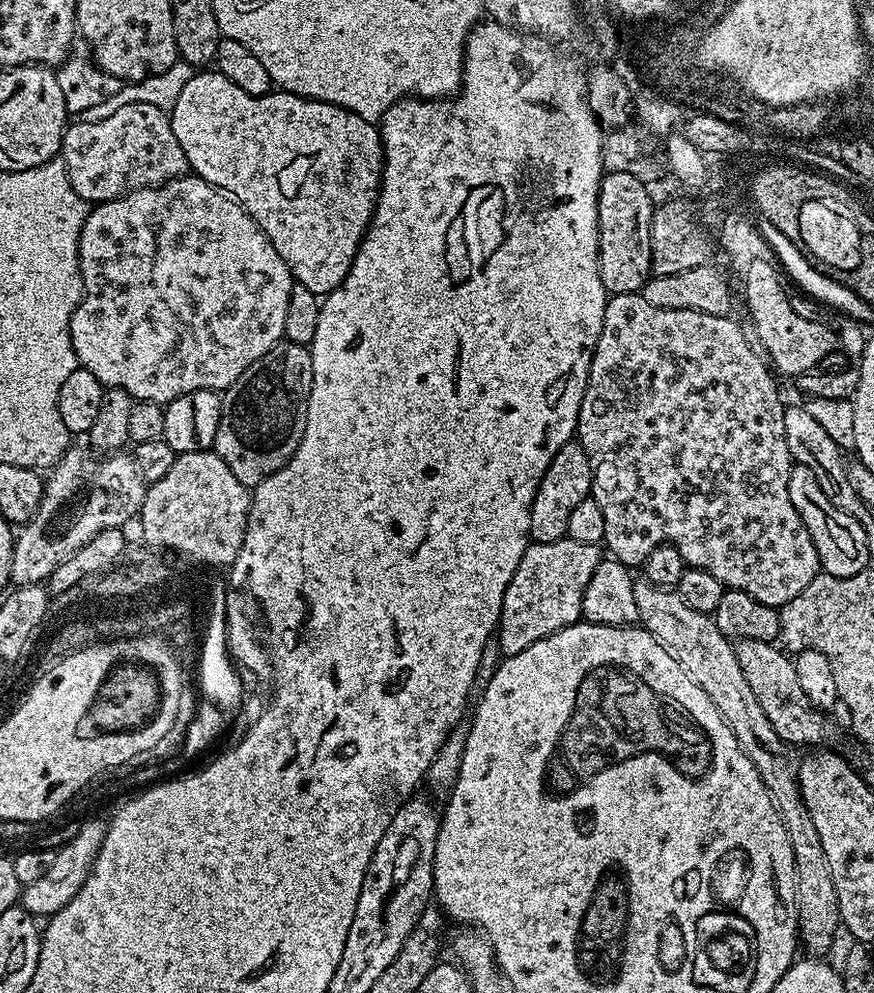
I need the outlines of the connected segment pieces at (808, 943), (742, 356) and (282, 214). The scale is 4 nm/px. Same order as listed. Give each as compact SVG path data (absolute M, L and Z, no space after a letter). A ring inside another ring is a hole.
M647 578L633 579L634 602L638 602L638 624L646 629L706 690L706 698L714 702L718 714L730 726L734 738L738 738L738 746L754 762L754 770L762 778L762 782L768 787L768 793L776 803L776 813L780 815L780 821L786 826L786 834L790 838L790 846L794 850L794 870L796 871L796 909L794 915L798 925L798 940L801 945L809 948L809 953L824 954L828 947L836 940L836 931L841 931L840 907L838 906L838 894L834 890L834 882L830 874L830 862L826 862L826 850L822 850L822 838L818 838L818 830L814 827L814 821L810 818L810 810L806 810L806 802L800 793L800 784L796 781L794 766L784 757L786 745L784 741L774 734L774 726L770 726L770 718L762 711L758 698L750 691L745 676L742 674L742 666L738 666L736 649L733 641L718 630L715 619L707 612L690 610L686 602L675 590L671 588L658 588L651 584Z
M640 292L609 295L602 318L602 334L592 351L586 390L578 410L576 436L584 448L586 458L590 458L591 499L598 502L605 522L603 547L607 551L609 548L612 551L609 553L615 559L621 564L640 566L658 545L672 544L678 554L682 554L687 567L706 570L714 574L714 578L718 578L725 589L742 590L750 594L750 598L758 598L758 602L779 610L786 602L790 602L790 598L798 598L798 594L802 594L802 590L806 590L806 586L810 586L810 582L821 575L822 569L814 542L802 518L798 518L794 502L790 502L790 470L794 461L786 446L786 404L780 401L780 392L776 389L777 377L770 371L761 353L748 345L747 338L732 319L731 315L702 314L698 310L662 310L662 306L650 306L650 302L646 302Z
M215 70L197 72L200 72L197 76L192 76L184 85L179 85L178 102L174 102L174 106L170 109L174 138L178 138L178 146L186 150L189 169L206 182L227 192L256 219L266 238L270 238L274 250L278 250L282 262L286 262L286 266L291 270L295 283L306 286L306 290L310 290L315 296L321 298L327 296L346 278L368 229L368 223L372 220L376 200L380 196L380 178L384 175L384 144L380 140L379 127L373 121L358 118L358 114L347 112L345 108L340 108L336 104L309 100L307 96L296 96L293 92L279 90L273 90L266 96L251 96L246 94L246 90L238 90L238 86L234 86L234 82L230 82L230 78L226 78L221 72Z

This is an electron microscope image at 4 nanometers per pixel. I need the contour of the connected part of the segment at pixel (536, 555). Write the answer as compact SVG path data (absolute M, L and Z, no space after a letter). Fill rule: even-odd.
M567 538L558 542L529 543L527 550L522 554L522 562L518 562L518 570L514 570L514 578L510 578L510 586L506 586L506 598L502 598L500 623L494 633L501 657L522 654L526 646L534 646L534 642L566 626L581 623L584 615L582 594L586 594L586 585L589 584L596 567L600 565L601 559L602 548L598 544L574 542Z

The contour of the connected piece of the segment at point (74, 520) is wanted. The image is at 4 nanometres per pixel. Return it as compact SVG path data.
M69 447L64 457L52 465L34 518L15 533L10 562L13 585L47 581L74 550L82 550L102 530L124 528L127 520L139 513L146 485L135 459L120 456L124 454L93 454L85 448Z

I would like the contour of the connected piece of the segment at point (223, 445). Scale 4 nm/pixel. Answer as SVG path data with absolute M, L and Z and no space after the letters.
M281 342L276 344L258 362L223 389L220 402L220 421L214 451L234 470L234 478L250 490L255 490L266 478L282 470L302 442L308 417L308 399L312 389L312 354L305 345Z

